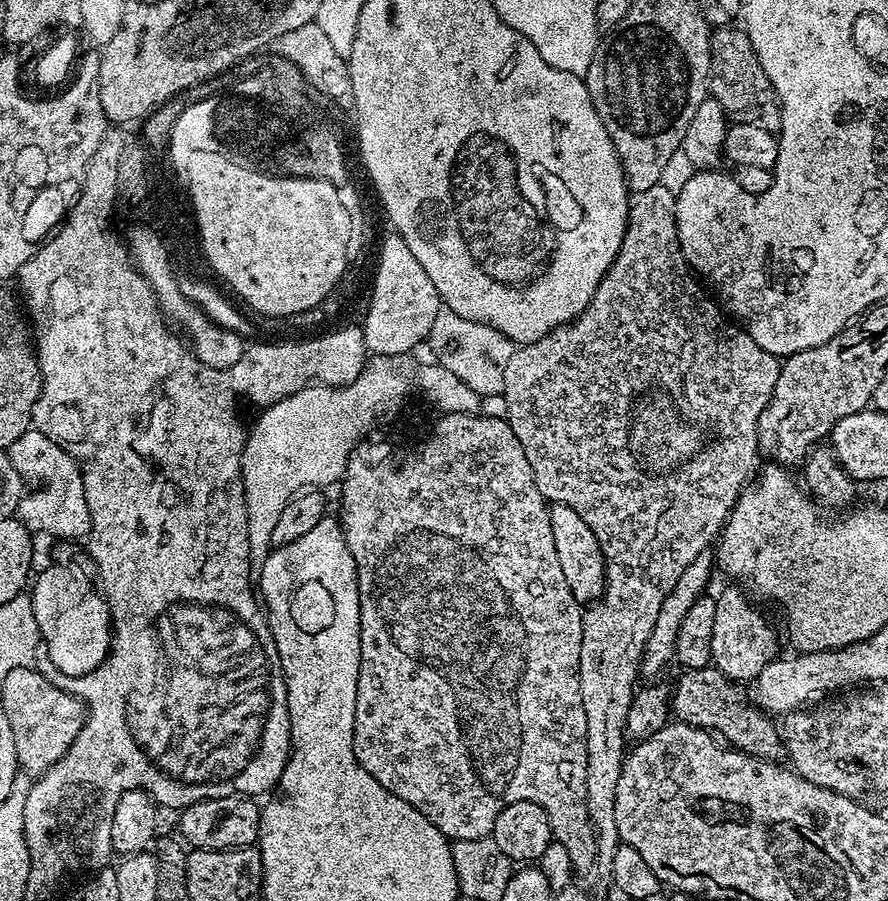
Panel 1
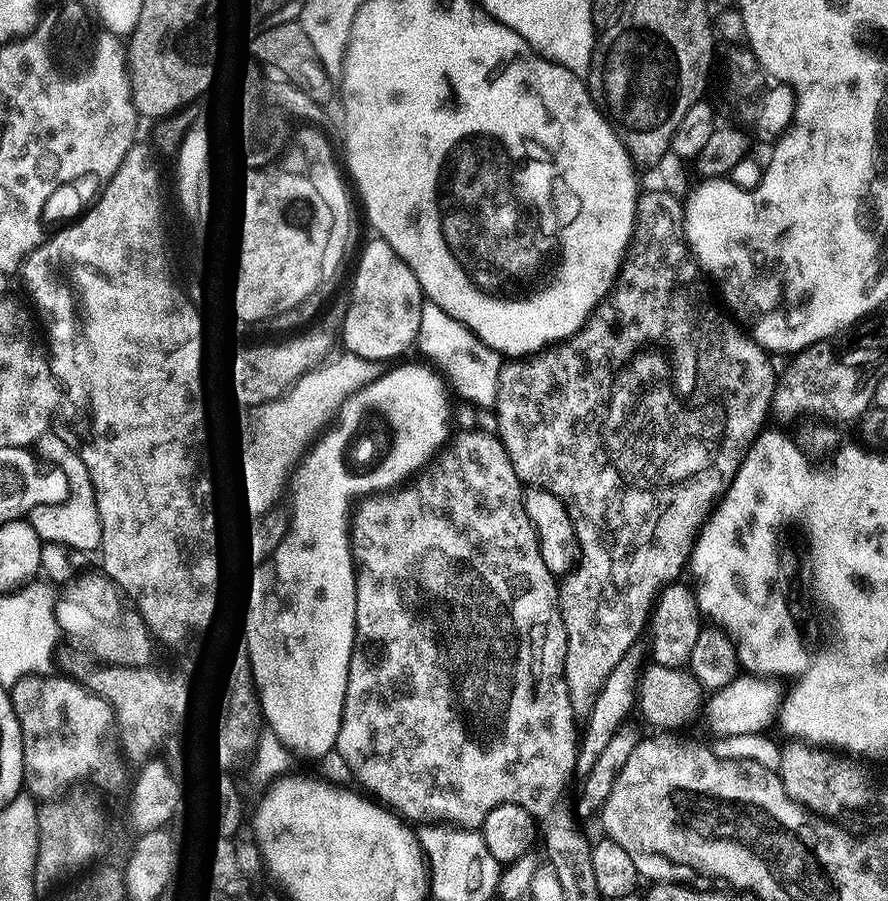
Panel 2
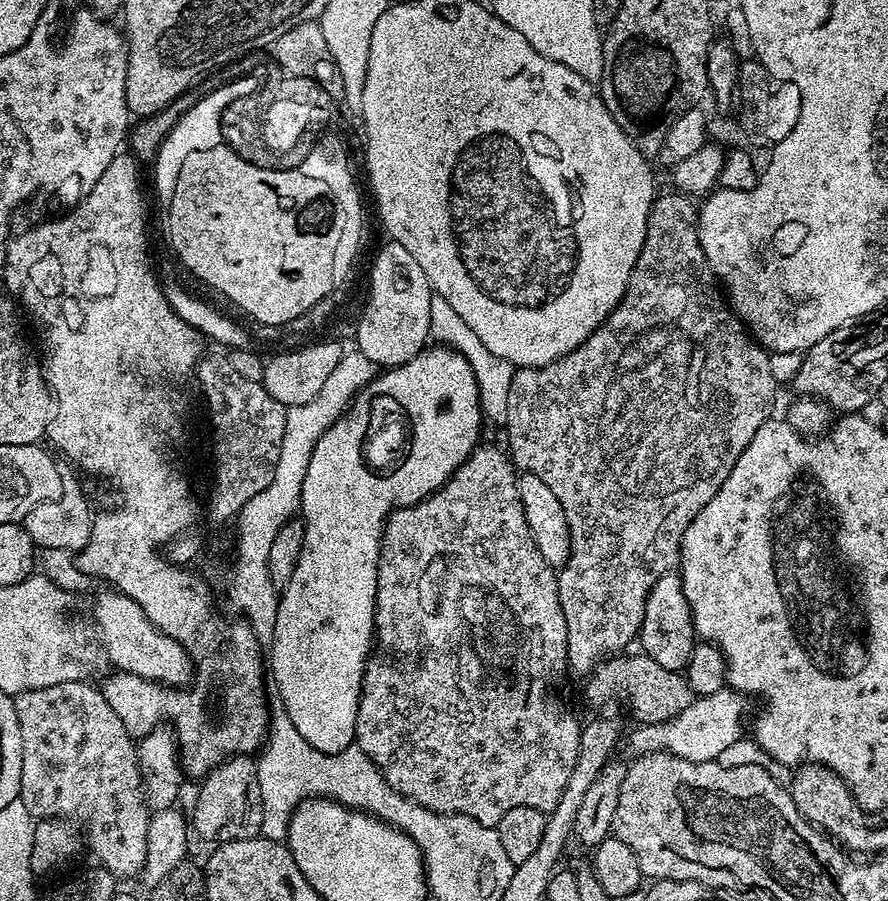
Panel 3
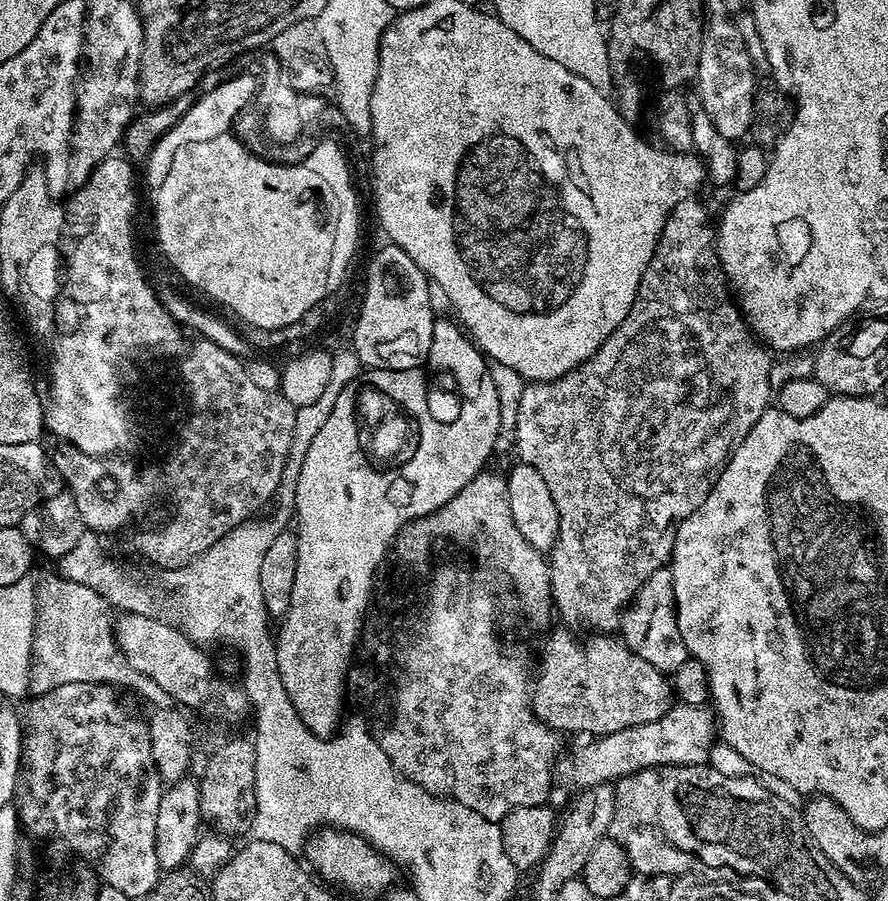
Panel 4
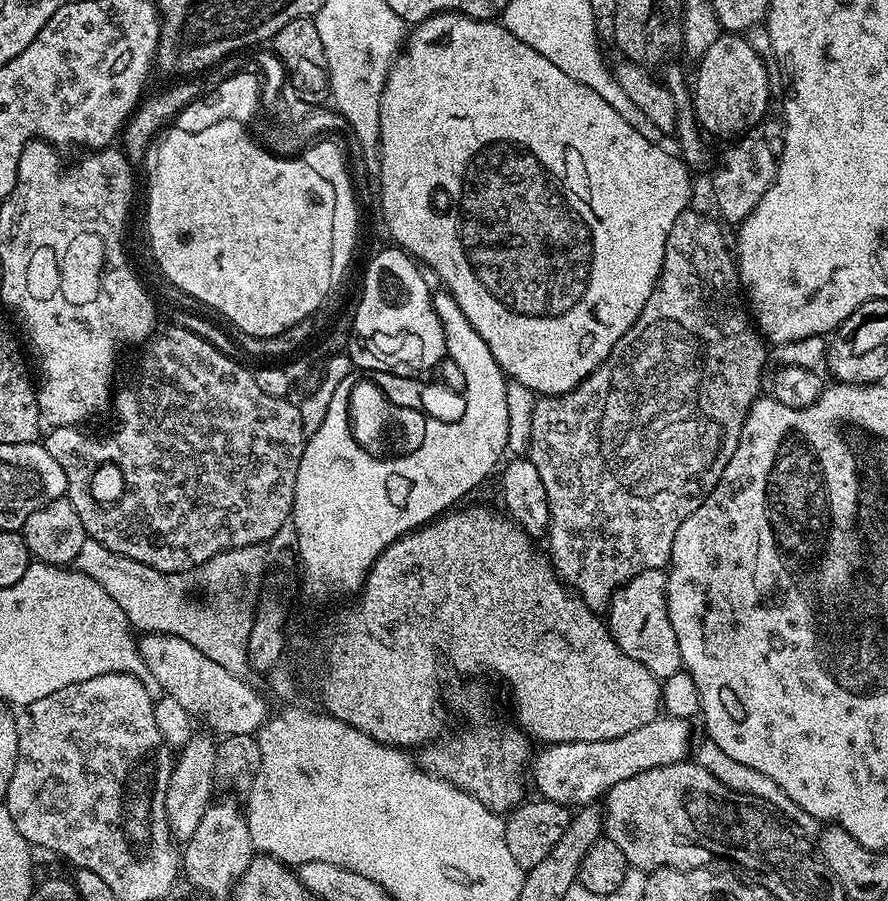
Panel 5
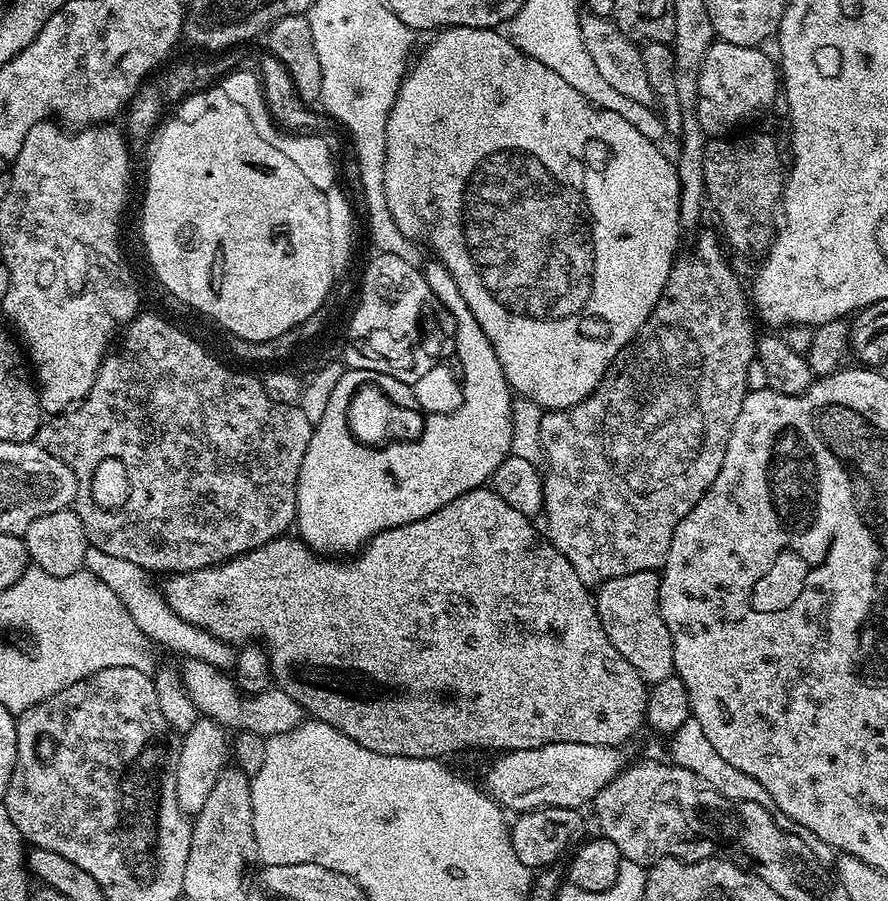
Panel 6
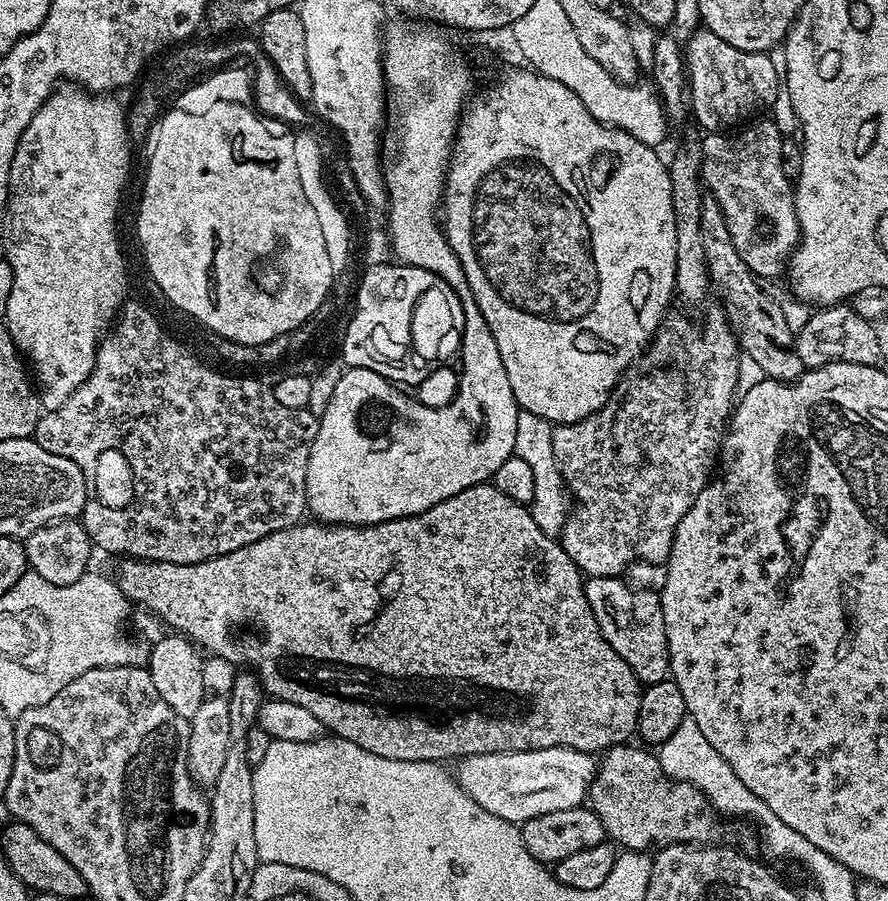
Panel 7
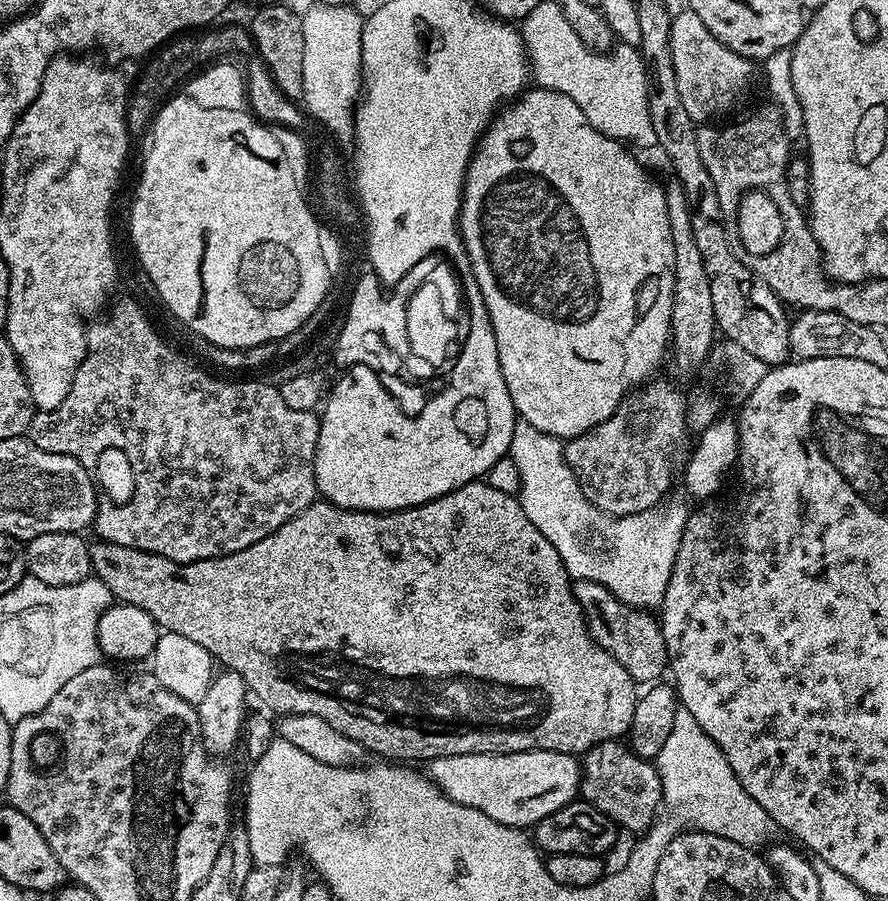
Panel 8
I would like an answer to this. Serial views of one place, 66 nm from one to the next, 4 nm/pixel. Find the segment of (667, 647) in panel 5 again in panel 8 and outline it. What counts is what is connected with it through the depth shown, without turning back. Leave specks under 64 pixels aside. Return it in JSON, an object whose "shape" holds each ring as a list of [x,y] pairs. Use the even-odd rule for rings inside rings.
{"shape":[[[577,580],[573,583],[572,593],[582,606],[582,614],[588,623],[588,633],[613,656],[635,680],[637,685],[648,686],[659,681],[668,668],[668,651],[662,638],[659,619],[651,611],[633,608],[624,604],[606,586],[589,580]]]}

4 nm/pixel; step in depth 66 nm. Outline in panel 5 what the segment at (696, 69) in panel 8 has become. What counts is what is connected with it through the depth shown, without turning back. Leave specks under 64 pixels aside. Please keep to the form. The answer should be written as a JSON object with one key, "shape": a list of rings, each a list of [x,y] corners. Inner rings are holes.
{"shape":[[[721,34],[698,61],[698,67],[692,105],[696,107],[696,121],[709,137],[743,137],[767,114],[768,99],[772,96],[768,85],[769,65],[754,54],[754,46],[743,35]]]}

